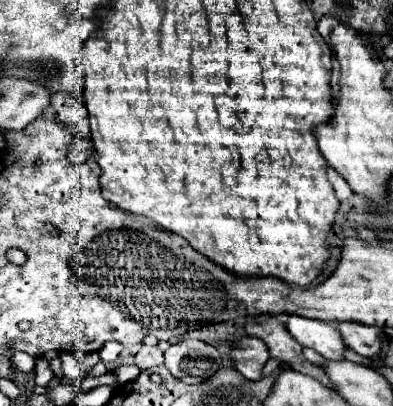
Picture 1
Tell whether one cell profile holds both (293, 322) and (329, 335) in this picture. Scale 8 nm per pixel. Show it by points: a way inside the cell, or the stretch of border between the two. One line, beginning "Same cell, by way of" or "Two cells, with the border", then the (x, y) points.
Same cell, by way of (311, 328)

